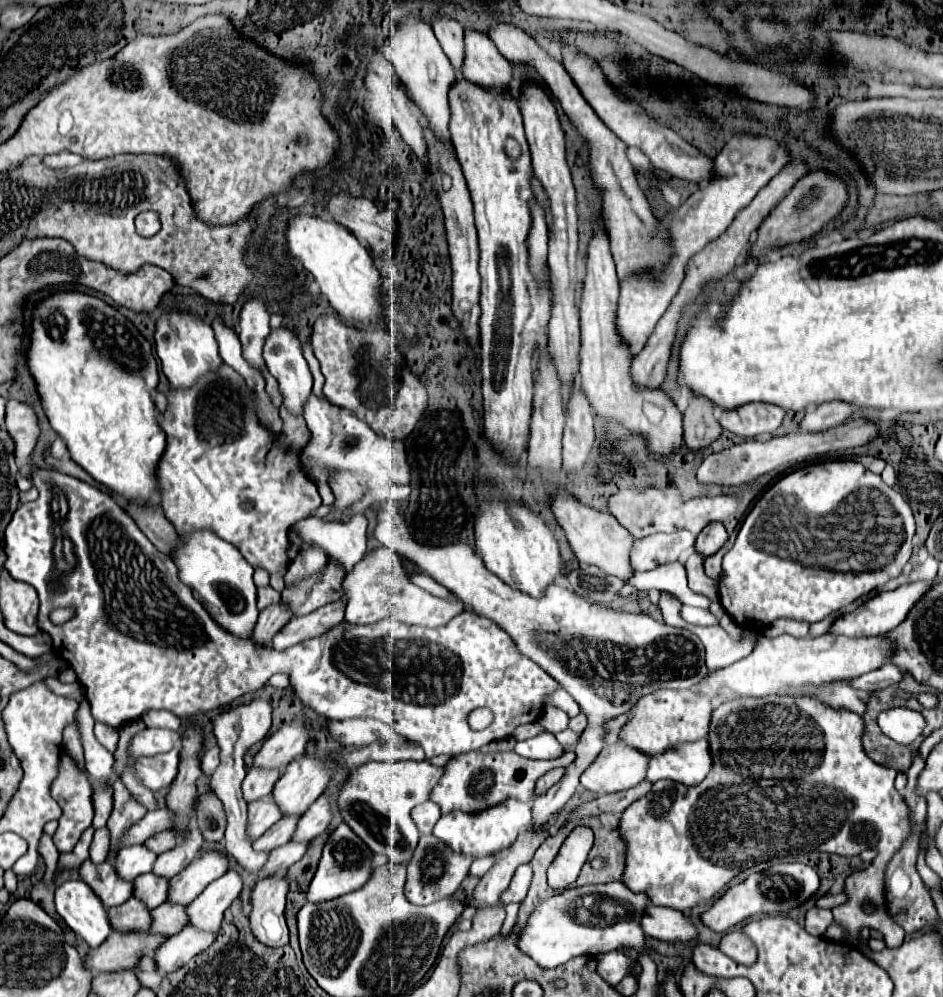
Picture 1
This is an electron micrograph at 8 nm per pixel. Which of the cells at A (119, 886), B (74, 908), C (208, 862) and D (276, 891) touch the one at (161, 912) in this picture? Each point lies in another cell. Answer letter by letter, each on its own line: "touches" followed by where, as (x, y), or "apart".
A: apart
B: apart
C: touches (175, 903)
D: apart

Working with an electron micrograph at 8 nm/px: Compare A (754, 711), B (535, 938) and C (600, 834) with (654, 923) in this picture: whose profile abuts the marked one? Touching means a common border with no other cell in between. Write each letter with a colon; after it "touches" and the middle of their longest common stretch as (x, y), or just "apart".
A: touches (669, 907)
B: touches (641, 918)
C: apart

